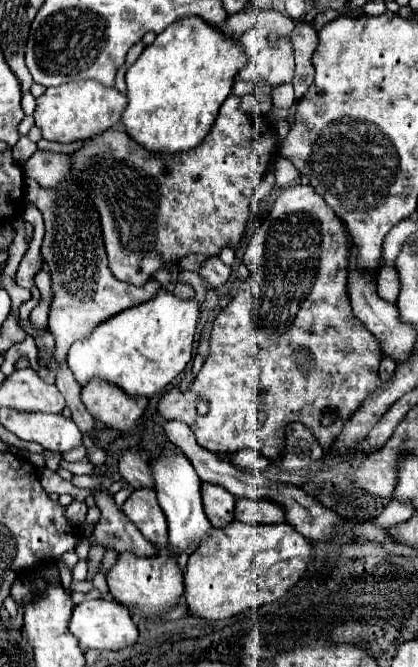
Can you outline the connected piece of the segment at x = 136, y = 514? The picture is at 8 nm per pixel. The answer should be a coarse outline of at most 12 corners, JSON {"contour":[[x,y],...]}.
{"contour":[[135,490],[123,512],[153,546],[167,546],[155,490]]}

